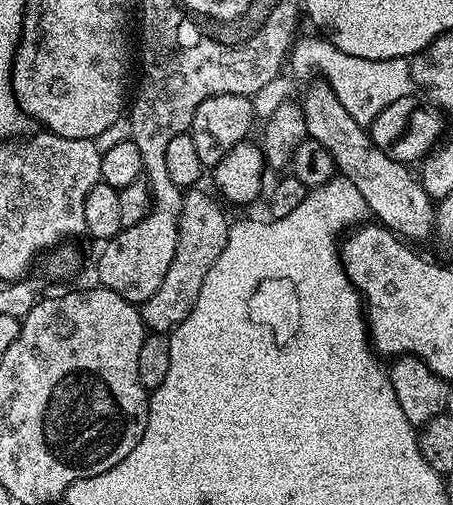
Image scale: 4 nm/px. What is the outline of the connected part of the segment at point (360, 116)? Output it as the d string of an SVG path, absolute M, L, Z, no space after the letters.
M325 37L302 38L295 41L289 55L289 69L294 69L293 77L309 79L313 70L319 70L321 77L340 96L340 104L352 112L358 122L369 124L392 104L392 100L400 100L400 96L408 96L415 89L414 77L410 71L407 59L393 58L392 60L364 60L360 56L348 56L348 52L340 52Z

